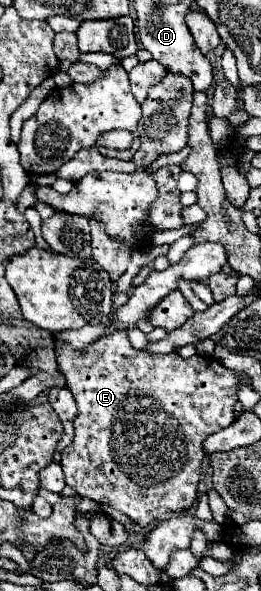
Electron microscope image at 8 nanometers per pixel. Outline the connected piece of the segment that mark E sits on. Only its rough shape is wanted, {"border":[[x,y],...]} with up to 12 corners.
{"border":[[125,331],[59,369],[65,483],[139,527],[197,499],[241,377]]}

